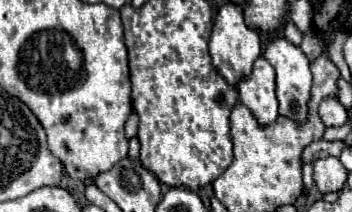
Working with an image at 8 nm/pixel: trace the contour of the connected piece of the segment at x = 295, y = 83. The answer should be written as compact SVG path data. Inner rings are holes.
M272 33L266 43L264 57L270 61L270 65L276 71L276 95L278 95L278 103L280 103L280 115L302 121L308 111L306 105L308 105L308 93L310 93L310 85L312 85L310 61L308 61L306 53L298 45L290 43L286 37L282 37L280 33Z

